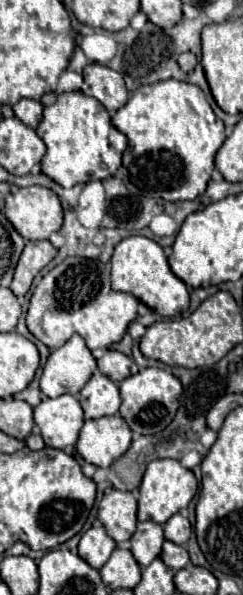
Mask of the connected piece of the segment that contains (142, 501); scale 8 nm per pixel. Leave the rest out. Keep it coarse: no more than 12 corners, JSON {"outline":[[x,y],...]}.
{"outline":[[172,458],[146,466],[138,520],[164,524],[198,490]]}

